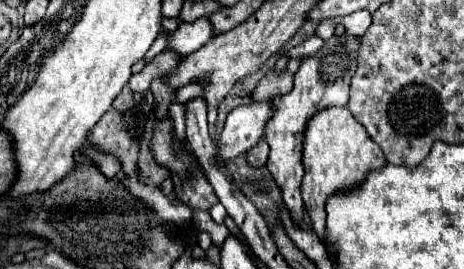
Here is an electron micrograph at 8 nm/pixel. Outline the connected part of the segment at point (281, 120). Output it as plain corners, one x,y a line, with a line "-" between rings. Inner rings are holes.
333,35
329,41
323,43
323,47
309,57
301,59
301,65
295,73
293,89
287,95
271,97
271,109
273,115
265,125
265,135
271,147
267,169
271,171
273,179
279,183
283,191
283,201
293,217
295,223
301,223
303,215
303,201
301,201
301,179
303,179
303,165
301,165
301,149
303,149
303,131
305,123
315,115
319,109
331,107
331,105
347,105
349,101
349,85
357,71
357,53
359,53
361,37
349,37
349,35

